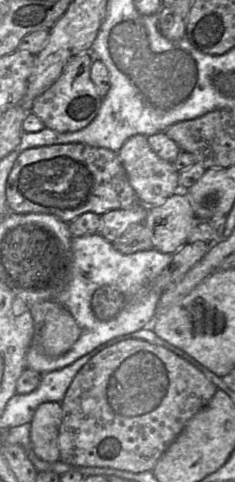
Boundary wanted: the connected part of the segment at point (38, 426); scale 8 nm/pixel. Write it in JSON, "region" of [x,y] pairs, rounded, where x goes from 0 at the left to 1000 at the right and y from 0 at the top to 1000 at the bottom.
{"region":[[[191,834],[149,851],[128,876],[128,915],[145,940],[183,956],[251,954],[247,900],[264,871],[251,834]]]}

